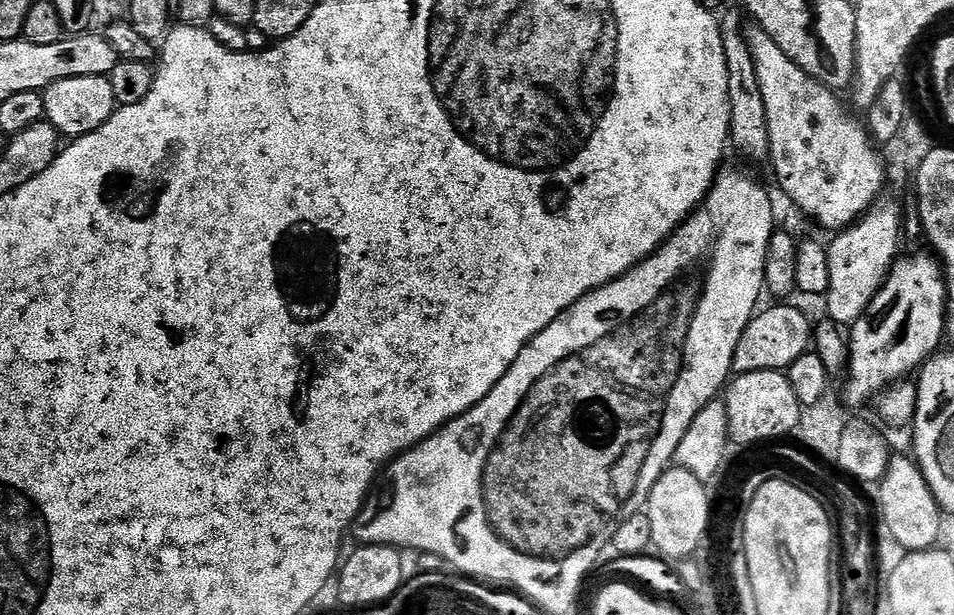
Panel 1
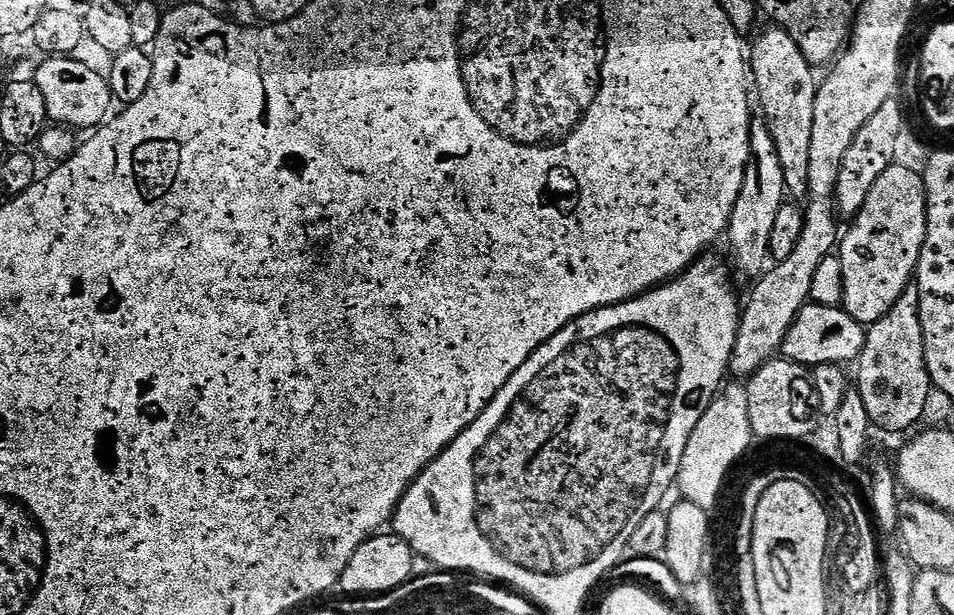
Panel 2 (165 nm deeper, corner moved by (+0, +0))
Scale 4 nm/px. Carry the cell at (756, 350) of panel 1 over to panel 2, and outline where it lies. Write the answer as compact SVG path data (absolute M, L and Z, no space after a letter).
M809 302L794 318L790 330L784 339L782 356L796 364L815 366L817 364L847 365L847 360L856 362L863 350L866 328L859 324L843 307Z

